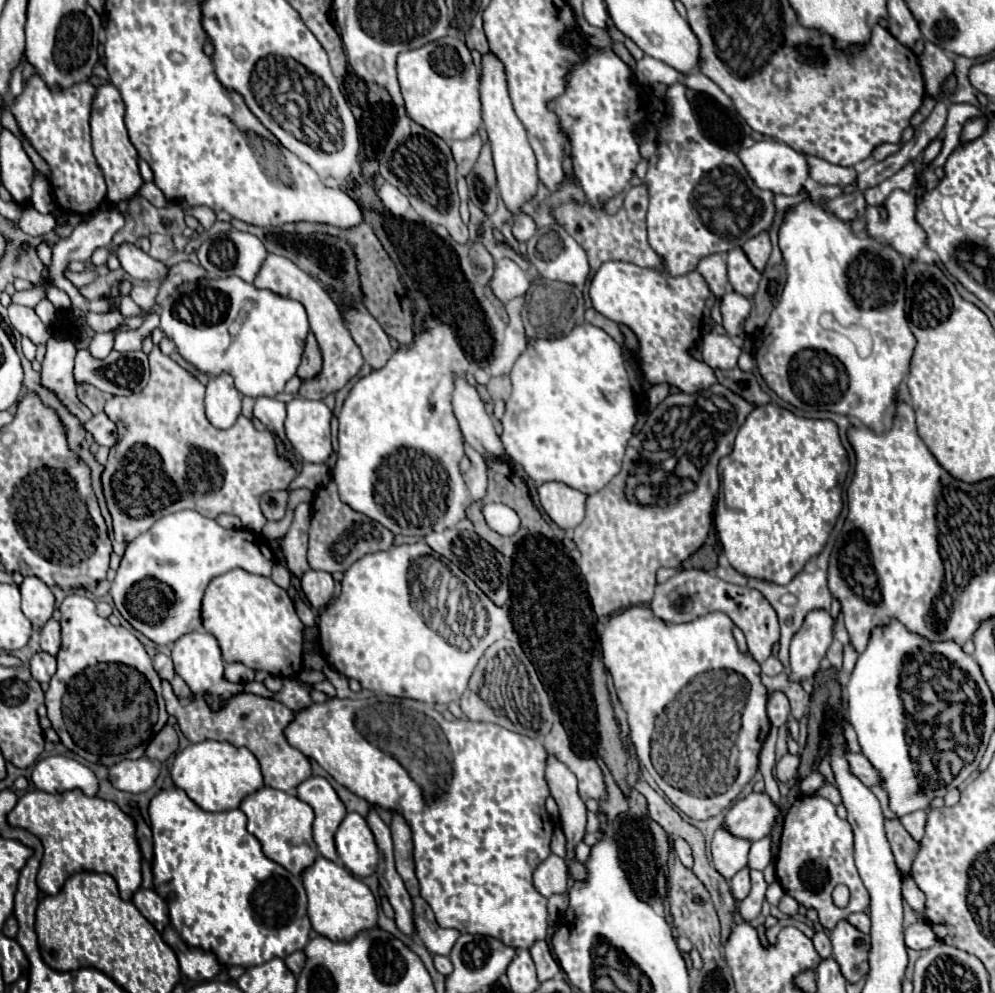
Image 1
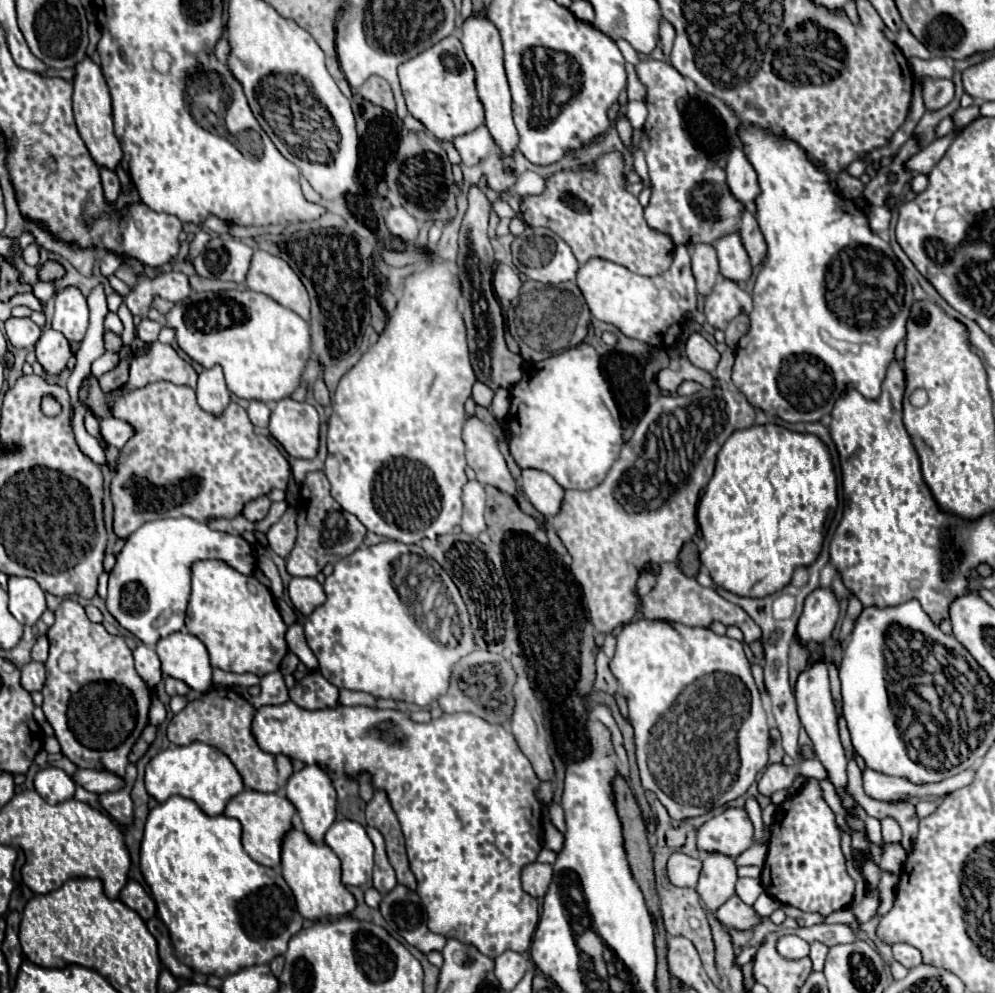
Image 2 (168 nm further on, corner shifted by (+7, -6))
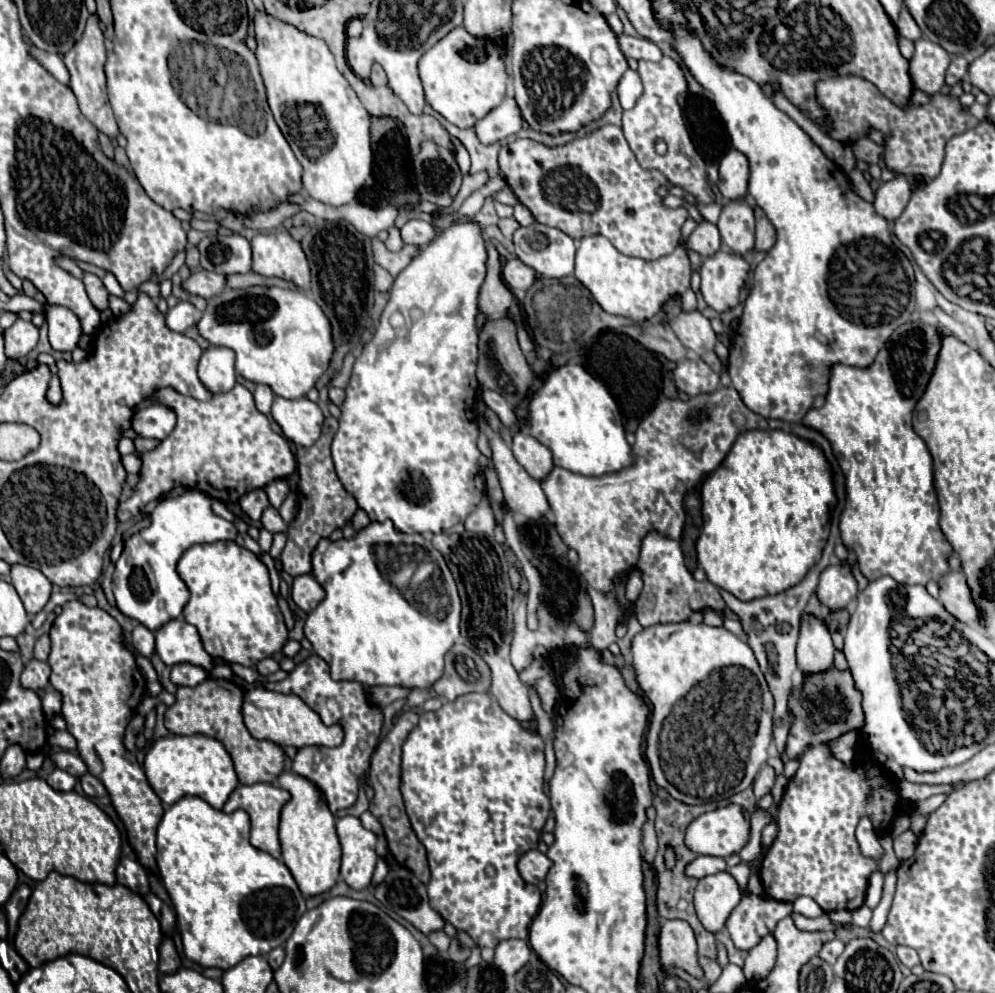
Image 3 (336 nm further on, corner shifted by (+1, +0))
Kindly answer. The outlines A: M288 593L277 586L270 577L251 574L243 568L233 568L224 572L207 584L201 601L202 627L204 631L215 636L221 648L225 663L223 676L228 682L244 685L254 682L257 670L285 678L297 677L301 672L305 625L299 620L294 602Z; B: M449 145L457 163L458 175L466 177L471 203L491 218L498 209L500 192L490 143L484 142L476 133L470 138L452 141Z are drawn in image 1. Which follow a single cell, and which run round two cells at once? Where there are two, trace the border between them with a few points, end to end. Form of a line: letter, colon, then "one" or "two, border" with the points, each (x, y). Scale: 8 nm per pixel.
A: two, border (225, 664), (231, 661), (239, 661), (255, 671)
B: two, border (484, 142), (479, 150), (476, 162), (465, 176)

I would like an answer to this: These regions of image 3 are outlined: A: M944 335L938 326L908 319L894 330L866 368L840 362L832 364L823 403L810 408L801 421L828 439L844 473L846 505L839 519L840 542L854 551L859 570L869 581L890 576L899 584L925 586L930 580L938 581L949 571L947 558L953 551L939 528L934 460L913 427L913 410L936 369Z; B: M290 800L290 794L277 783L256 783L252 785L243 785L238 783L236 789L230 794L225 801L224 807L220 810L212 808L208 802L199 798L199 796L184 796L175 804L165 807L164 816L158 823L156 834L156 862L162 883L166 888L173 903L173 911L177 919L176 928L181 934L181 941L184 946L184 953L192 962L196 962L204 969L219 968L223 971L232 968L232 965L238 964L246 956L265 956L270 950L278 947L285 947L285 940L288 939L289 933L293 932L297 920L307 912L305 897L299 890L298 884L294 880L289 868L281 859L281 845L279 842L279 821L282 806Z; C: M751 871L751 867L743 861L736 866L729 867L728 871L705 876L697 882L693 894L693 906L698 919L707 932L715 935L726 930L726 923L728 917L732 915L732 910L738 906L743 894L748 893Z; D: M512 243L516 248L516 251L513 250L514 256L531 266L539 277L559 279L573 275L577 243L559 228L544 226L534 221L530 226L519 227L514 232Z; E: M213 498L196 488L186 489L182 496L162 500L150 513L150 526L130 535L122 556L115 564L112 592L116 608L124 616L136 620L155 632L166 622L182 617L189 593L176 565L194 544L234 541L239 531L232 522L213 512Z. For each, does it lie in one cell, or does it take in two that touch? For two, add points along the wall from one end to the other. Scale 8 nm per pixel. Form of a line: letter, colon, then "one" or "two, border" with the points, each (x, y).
A: one
B: two, border (221, 810), (228, 813), (238, 808), (243, 809), (250, 822), (249, 841), (280, 859)
C: two, border (726, 871), (736, 882), (742, 894)
D: one
E: one

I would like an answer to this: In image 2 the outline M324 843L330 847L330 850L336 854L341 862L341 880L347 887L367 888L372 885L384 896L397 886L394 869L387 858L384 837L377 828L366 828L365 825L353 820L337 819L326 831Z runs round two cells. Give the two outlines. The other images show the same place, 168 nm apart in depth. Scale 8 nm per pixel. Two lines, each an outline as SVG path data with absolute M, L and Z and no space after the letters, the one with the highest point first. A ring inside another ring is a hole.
M337 819L326 831L324 843L341 862L344 885L365 888L372 885L375 849L365 825Z
M369 827L366 828L366 833L372 840L375 849L372 886L384 896L397 886L396 876L387 858L385 840L380 831L377 828Z

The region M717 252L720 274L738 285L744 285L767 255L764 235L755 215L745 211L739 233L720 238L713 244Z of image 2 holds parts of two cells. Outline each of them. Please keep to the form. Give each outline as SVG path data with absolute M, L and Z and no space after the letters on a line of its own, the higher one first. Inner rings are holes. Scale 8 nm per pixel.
M745 211L739 233L750 265L755 269L760 268L767 255L767 246L754 214Z
M740 233L730 234L720 238L713 244L717 252L720 274L738 285L744 285L752 276L755 268L750 265L746 249L742 244Z

